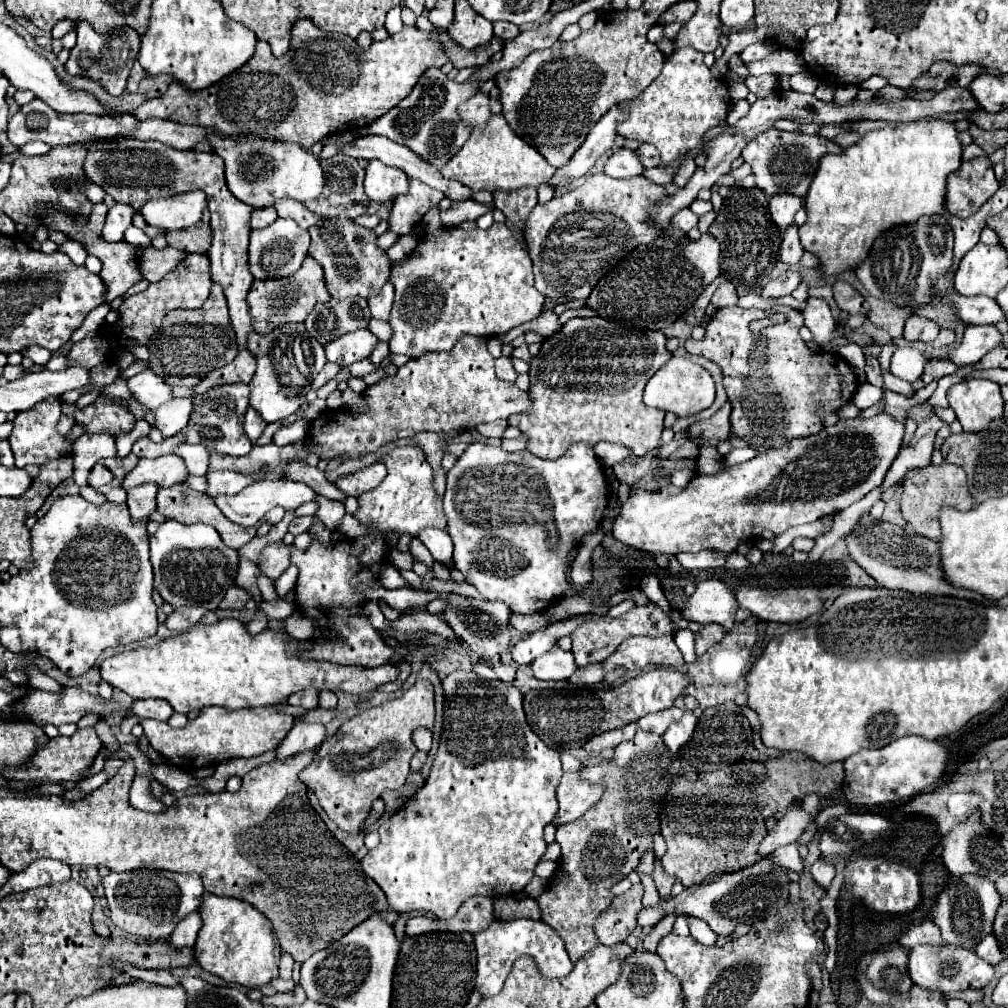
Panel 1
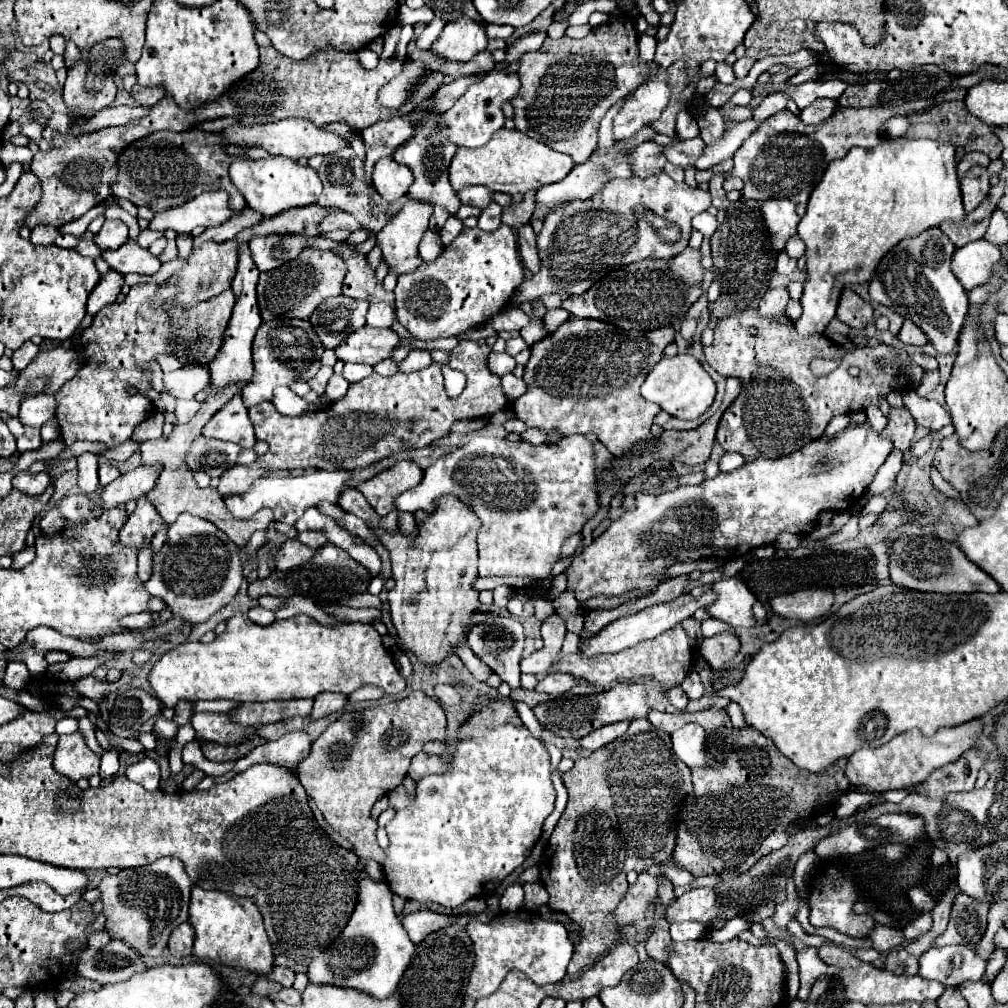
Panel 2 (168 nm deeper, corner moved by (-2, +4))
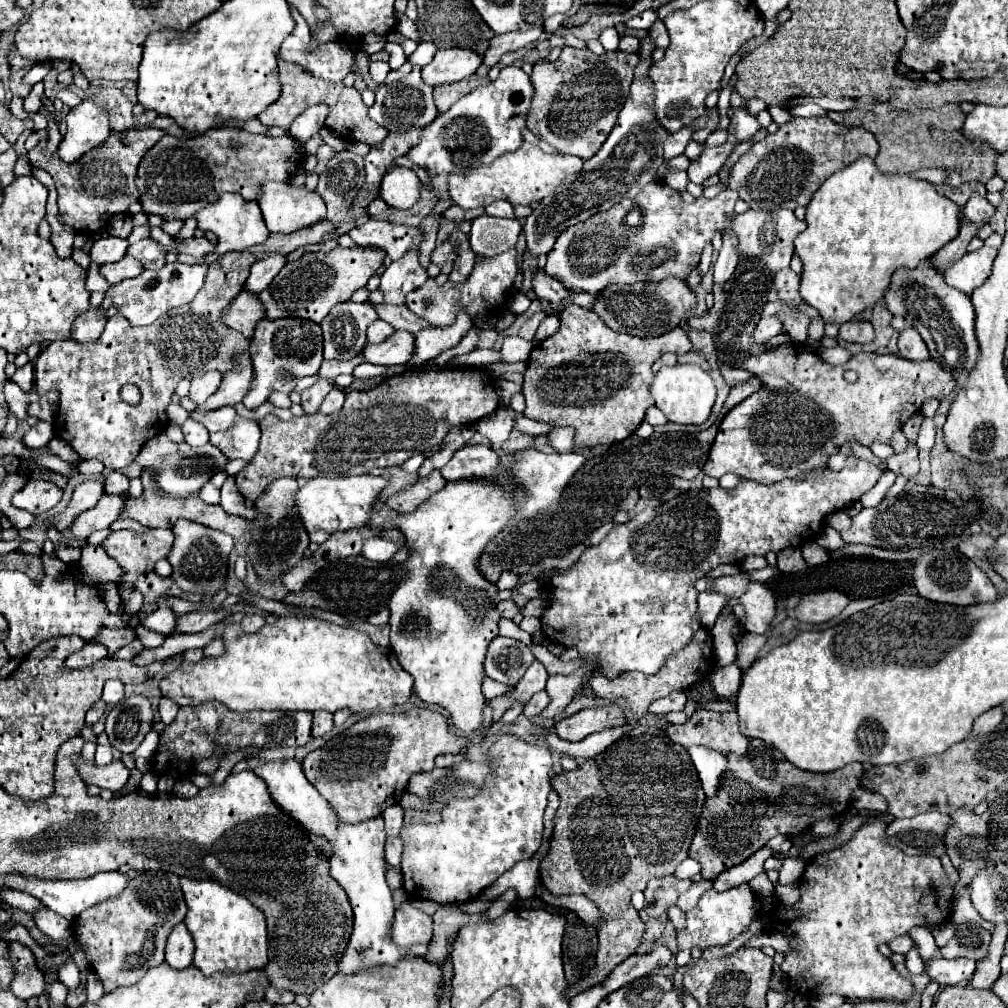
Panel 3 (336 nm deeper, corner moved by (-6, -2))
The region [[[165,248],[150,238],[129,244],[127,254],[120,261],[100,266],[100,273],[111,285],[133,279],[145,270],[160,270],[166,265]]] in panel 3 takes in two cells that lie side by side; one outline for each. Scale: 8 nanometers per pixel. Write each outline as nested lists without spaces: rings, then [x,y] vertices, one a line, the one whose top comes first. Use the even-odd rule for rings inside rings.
[[[144,238],[137,243],[129,244],[127,255],[135,257],[144,267],[144,270],[160,270],[166,265],[165,248],[150,238]]]
[[[125,255],[120,261],[115,263],[106,263],[100,266],[100,273],[106,278],[111,285],[121,283],[127,279],[133,279],[141,275],[144,272],[144,267],[137,261],[135,257],[131,255]]]

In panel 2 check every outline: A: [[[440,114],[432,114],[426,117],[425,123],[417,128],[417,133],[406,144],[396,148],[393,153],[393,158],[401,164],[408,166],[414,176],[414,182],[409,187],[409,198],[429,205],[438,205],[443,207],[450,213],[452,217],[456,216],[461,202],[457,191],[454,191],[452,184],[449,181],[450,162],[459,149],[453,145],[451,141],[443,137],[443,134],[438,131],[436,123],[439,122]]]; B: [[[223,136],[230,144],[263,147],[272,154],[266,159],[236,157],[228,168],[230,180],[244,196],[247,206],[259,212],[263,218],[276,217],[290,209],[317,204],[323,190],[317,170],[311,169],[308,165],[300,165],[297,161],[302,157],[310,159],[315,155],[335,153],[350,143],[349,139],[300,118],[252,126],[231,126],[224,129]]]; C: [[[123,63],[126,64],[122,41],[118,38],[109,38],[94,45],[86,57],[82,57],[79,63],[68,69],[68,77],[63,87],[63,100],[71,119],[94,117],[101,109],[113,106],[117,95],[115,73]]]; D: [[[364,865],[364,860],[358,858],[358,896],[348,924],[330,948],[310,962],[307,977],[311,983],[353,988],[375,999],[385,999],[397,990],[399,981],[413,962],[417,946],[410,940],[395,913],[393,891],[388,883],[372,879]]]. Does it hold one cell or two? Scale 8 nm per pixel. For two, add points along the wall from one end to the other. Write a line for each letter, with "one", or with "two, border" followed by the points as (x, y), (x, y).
A: one
B: two, border (271, 156), (283, 155), (296, 161)
C: one
D: one

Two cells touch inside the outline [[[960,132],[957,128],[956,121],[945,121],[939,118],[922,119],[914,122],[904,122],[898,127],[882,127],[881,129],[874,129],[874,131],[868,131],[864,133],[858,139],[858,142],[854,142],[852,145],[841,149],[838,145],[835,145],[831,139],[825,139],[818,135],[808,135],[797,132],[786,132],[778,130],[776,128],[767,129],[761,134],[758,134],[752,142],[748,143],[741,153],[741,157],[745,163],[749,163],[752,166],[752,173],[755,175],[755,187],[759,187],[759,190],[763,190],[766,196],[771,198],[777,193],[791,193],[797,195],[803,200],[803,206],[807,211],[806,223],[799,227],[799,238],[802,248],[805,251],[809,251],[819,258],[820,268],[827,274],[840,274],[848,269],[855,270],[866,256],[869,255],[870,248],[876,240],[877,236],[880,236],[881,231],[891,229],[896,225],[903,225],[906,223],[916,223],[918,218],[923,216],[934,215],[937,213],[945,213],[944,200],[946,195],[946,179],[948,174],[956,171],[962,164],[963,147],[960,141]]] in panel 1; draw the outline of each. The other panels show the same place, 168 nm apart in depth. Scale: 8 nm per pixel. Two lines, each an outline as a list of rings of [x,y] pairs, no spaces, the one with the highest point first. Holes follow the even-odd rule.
[[[939,118],[922,119],[914,122],[904,122],[898,127],[882,127],[881,129],[874,129],[874,131],[868,131],[864,133],[858,139],[858,142],[854,142],[852,145],[843,148],[839,152],[826,153],[818,162],[818,170],[812,177],[810,182],[810,188],[808,189],[807,196],[803,199],[803,206],[807,211],[806,223],[799,227],[799,238],[802,248],[805,251],[809,251],[819,258],[820,268],[827,274],[840,274],[848,269],[855,270],[866,256],[869,255],[870,248],[876,240],[877,236],[880,236],[881,231],[891,229],[896,225],[903,225],[906,223],[916,223],[918,218],[923,216],[934,215],[937,213],[945,213],[944,200],[946,195],[946,179],[948,174],[956,171],[962,164],[963,147],[960,141],[960,132],[957,128],[956,121],[945,121]]]
[[[776,128],[767,129],[748,143],[741,153],[745,163],[752,166],[755,175],[755,187],[763,190],[771,198],[777,193],[791,193],[802,200],[807,196],[810,182],[818,170],[818,162],[826,153],[839,152],[842,149],[831,139],[818,135],[786,132]]]

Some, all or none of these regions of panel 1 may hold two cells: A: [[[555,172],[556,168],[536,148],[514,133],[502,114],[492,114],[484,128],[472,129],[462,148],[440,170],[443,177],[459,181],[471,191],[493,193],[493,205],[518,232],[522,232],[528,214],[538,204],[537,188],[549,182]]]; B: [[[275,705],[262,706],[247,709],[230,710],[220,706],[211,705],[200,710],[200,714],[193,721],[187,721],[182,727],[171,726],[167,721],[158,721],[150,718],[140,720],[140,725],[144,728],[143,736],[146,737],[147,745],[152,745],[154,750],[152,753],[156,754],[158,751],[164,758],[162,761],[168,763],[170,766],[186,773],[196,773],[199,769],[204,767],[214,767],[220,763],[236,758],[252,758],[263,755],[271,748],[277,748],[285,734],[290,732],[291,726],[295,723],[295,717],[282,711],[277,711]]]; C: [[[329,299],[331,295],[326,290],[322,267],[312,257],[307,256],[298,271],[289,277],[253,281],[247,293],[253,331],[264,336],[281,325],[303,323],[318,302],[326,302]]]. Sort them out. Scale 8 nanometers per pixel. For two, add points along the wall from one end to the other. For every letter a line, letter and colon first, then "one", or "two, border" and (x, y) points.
A: two, border (536, 188), (534, 186), (519, 186), (516, 189), (496, 189), (492, 192)
B: one
C: one

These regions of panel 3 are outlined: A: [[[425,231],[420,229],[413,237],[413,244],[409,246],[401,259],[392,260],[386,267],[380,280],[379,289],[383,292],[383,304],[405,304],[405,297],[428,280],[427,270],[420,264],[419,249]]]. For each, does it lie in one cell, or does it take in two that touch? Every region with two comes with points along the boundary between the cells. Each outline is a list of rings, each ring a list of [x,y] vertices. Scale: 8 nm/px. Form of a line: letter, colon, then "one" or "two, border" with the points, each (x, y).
A: one

